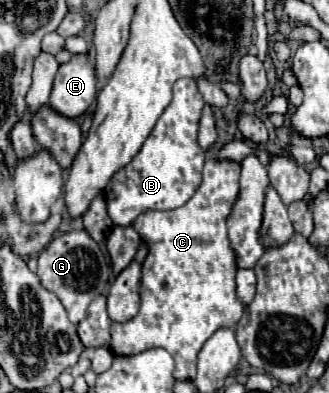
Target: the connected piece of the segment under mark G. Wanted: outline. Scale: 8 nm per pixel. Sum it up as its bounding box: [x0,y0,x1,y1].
[37,231,111,325]

